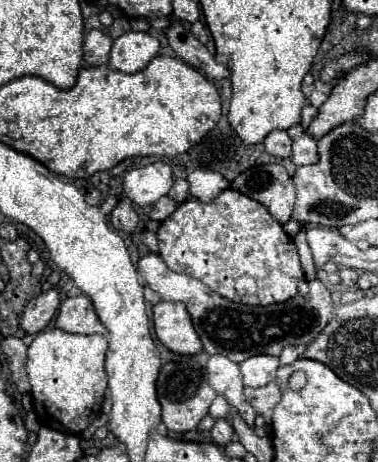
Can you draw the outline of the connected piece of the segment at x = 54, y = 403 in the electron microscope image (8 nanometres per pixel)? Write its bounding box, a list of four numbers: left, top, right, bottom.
[27,328,107,432]

